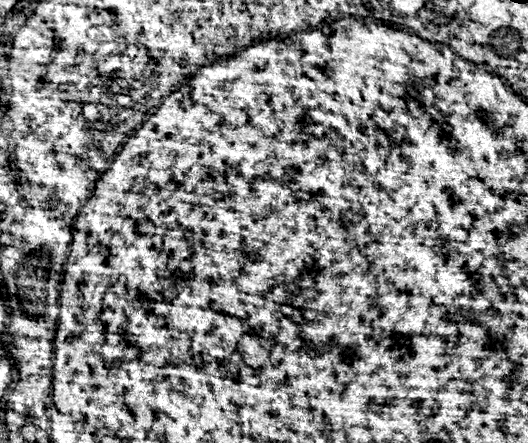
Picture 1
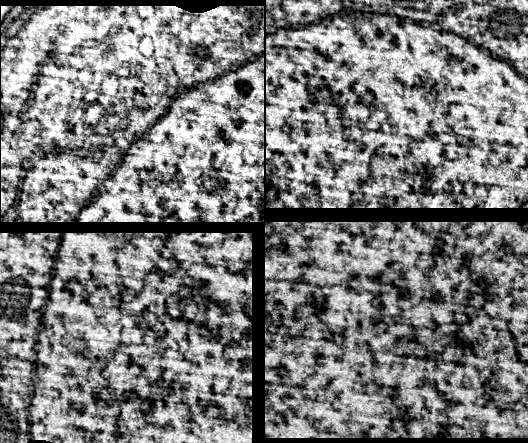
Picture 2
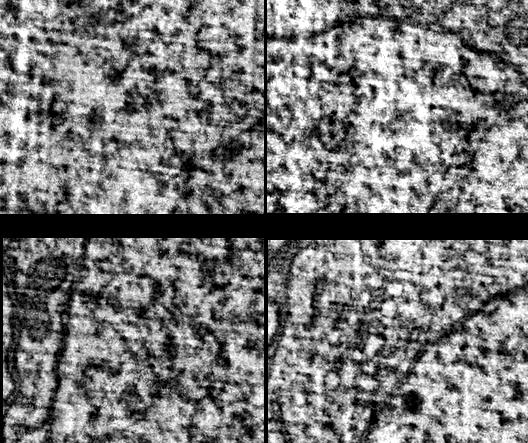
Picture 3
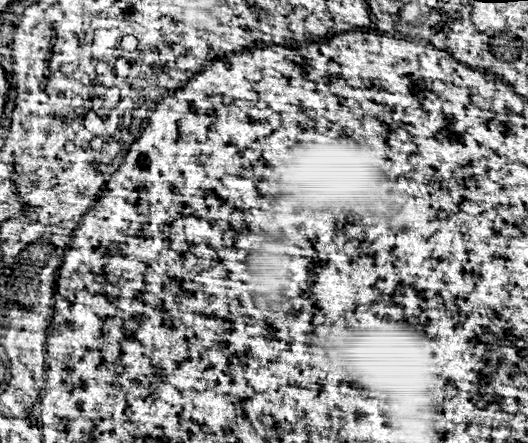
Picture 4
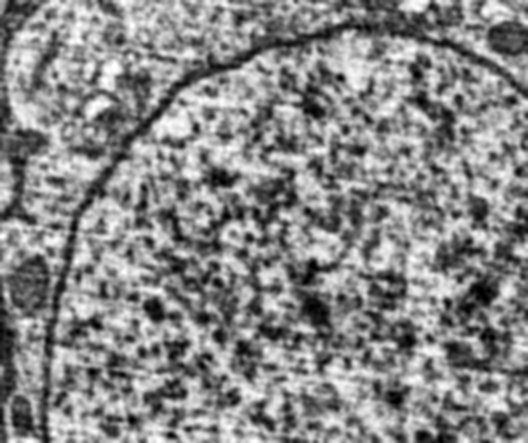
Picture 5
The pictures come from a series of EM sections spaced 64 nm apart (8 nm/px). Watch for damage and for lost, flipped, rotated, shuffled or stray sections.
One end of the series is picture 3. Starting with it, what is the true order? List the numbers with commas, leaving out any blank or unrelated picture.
3, 4, 1, 5, 2

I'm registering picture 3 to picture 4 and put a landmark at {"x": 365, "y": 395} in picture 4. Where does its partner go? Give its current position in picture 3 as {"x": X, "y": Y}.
{"x": 103, "y": 167}

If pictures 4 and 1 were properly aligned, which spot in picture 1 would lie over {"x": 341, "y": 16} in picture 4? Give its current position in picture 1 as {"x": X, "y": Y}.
{"x": 335, "y": 3}

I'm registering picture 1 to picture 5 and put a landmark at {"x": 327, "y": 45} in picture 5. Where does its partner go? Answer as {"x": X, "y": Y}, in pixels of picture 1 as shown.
{"x": 321, "y": 35}

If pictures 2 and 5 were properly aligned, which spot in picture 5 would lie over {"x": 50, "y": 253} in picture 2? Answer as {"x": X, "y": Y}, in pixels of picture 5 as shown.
{"x": 62, "y": 242}

